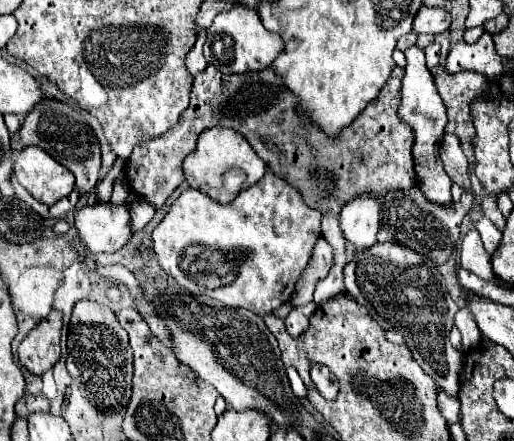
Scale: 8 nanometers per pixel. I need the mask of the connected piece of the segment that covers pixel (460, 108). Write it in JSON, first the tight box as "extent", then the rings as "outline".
{"extent":[433,66,487,142],"outline":[[[441,66],[433,68],[433,76],[437,82],[437,90],[443,98],[443,104],[447,106],[447,130],[459,140],[471,142],[475,132],[473,132],[473,122],[469,114],[469,104],[485,94],[487,90],[487,78],[481,76],[479,72],[461,72],[461,74],[447,74],[441,70]]]}

